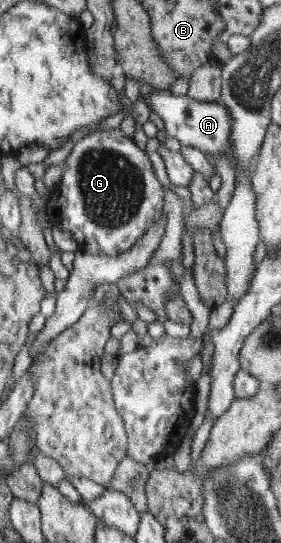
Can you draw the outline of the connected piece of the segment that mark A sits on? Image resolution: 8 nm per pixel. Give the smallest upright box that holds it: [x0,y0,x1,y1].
[146,90,236,167]

